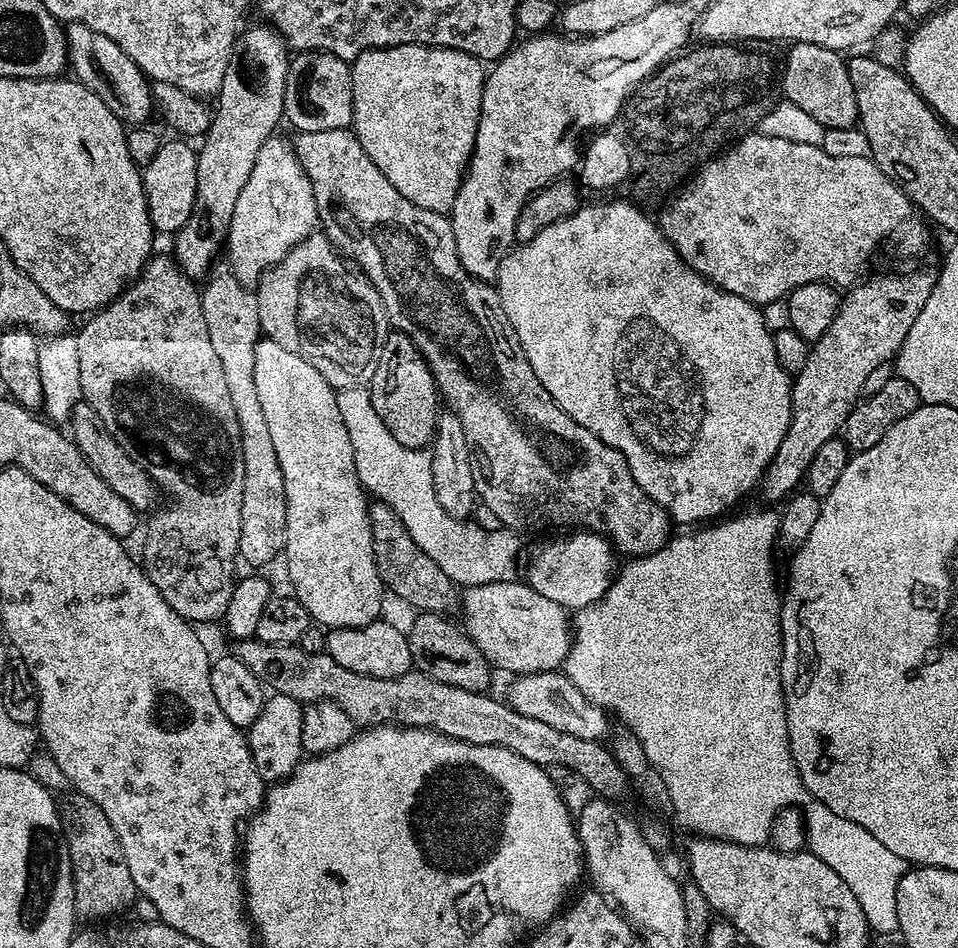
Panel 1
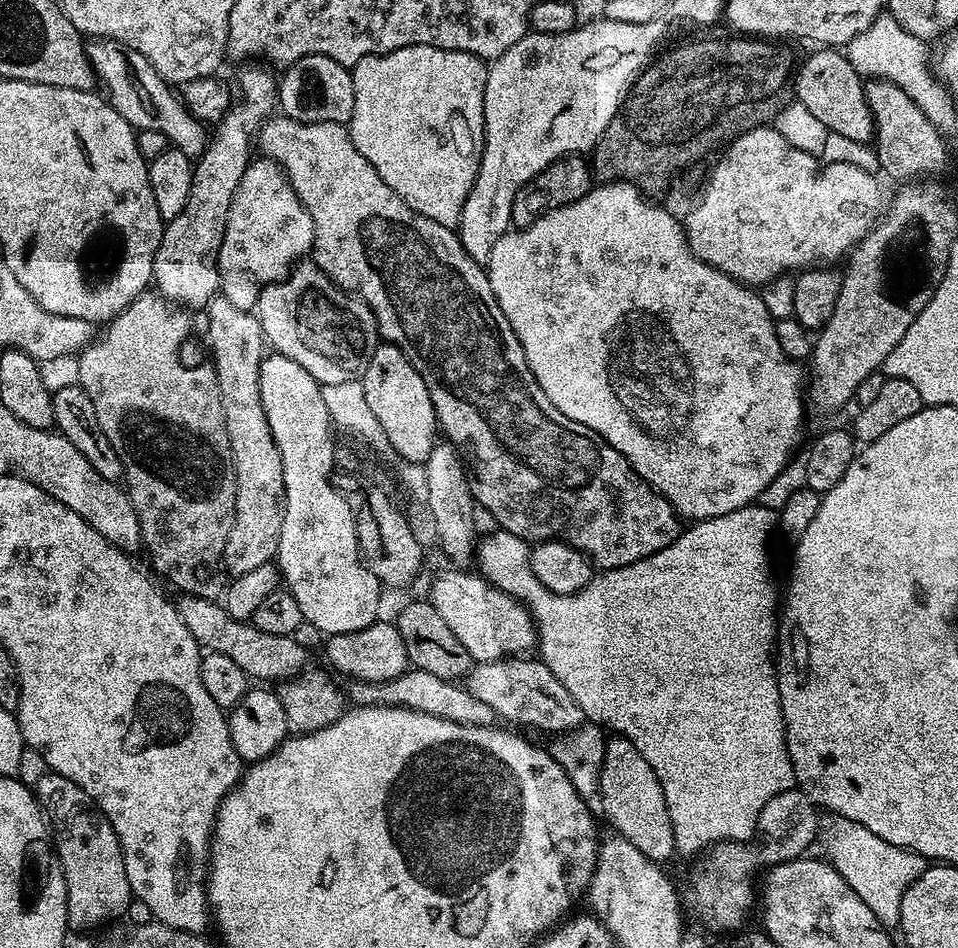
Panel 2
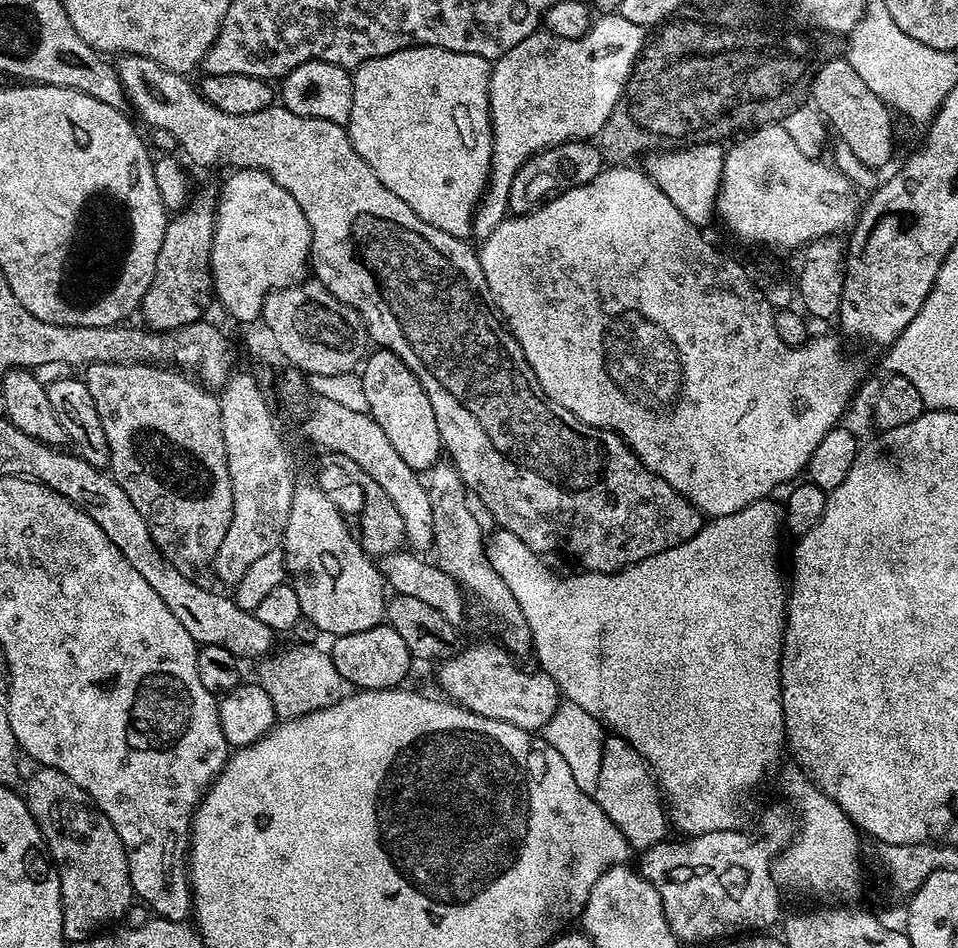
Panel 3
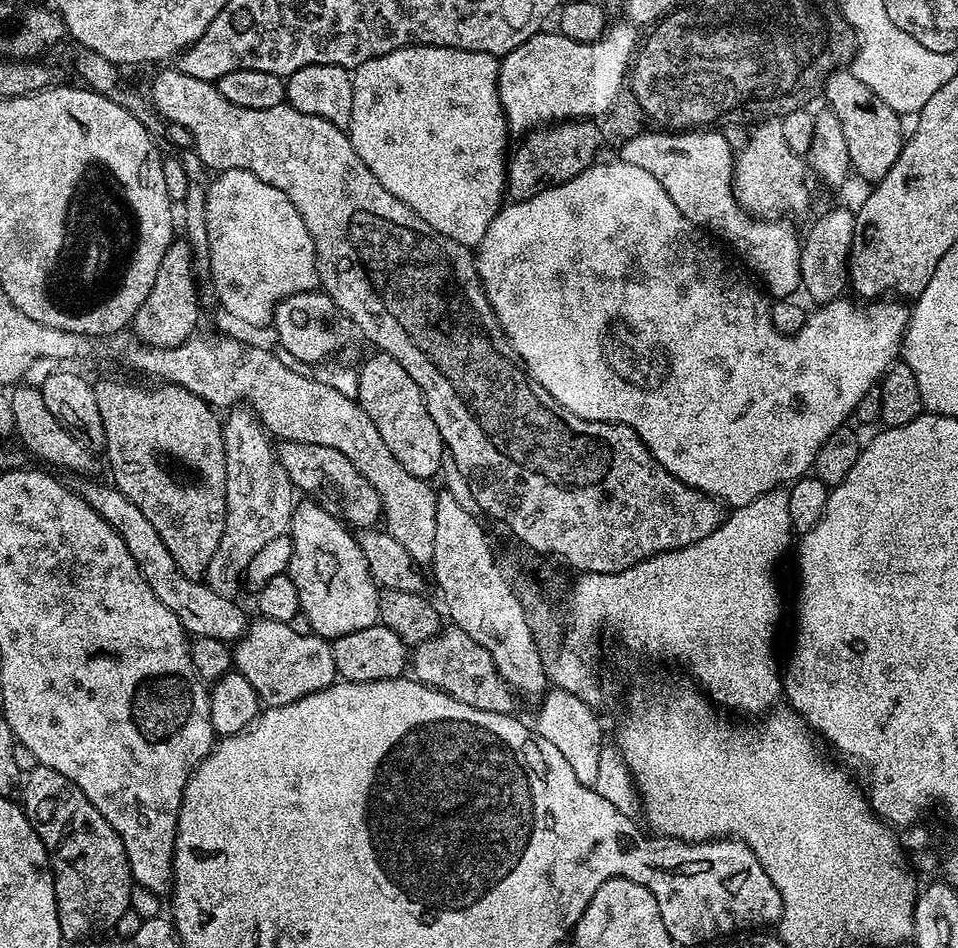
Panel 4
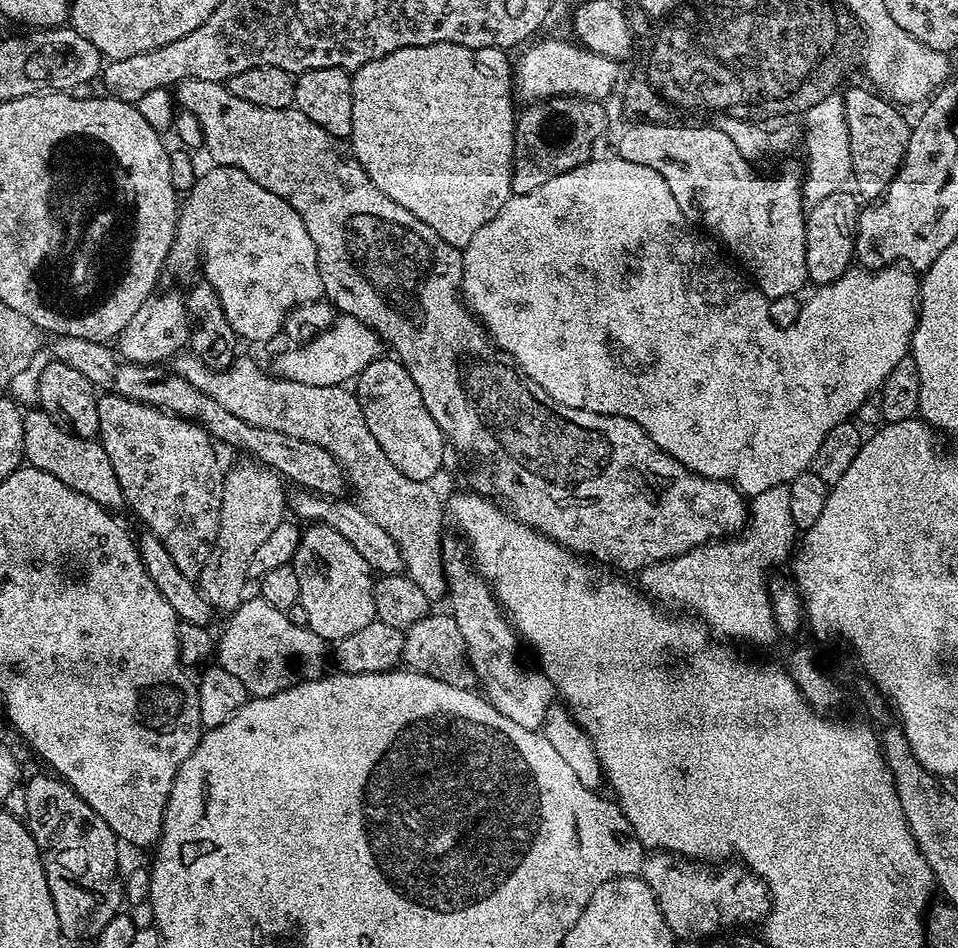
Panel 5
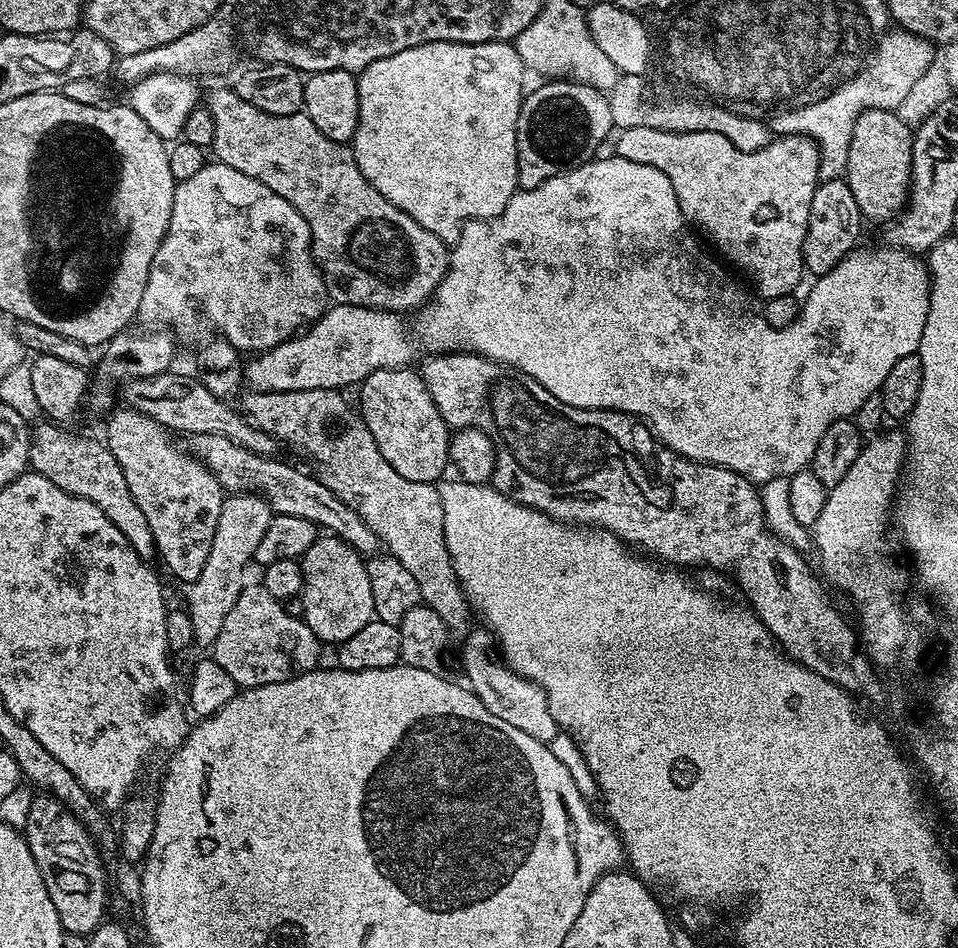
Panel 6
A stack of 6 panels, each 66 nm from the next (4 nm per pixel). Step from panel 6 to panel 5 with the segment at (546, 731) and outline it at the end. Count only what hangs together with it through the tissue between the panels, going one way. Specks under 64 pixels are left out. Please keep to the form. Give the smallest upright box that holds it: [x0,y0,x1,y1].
[442,535,554,730]

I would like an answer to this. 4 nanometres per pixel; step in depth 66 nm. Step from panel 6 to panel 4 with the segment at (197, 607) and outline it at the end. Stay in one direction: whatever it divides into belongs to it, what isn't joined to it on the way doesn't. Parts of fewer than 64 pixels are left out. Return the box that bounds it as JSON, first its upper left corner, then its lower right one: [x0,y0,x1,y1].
[206,406,294,597]

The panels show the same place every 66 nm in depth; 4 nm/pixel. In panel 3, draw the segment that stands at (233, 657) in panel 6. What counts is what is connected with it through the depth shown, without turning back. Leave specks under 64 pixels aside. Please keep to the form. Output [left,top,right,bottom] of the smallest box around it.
[255,643,346,721]

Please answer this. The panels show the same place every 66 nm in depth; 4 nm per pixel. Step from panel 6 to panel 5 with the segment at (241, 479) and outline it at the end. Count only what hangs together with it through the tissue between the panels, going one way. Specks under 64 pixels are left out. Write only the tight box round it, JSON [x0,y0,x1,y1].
[290,490,404,576]

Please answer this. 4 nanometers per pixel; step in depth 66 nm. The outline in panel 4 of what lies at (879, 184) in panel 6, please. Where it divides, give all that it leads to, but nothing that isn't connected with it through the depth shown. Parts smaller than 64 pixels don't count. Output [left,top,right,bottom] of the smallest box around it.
[822,70,906,182]

